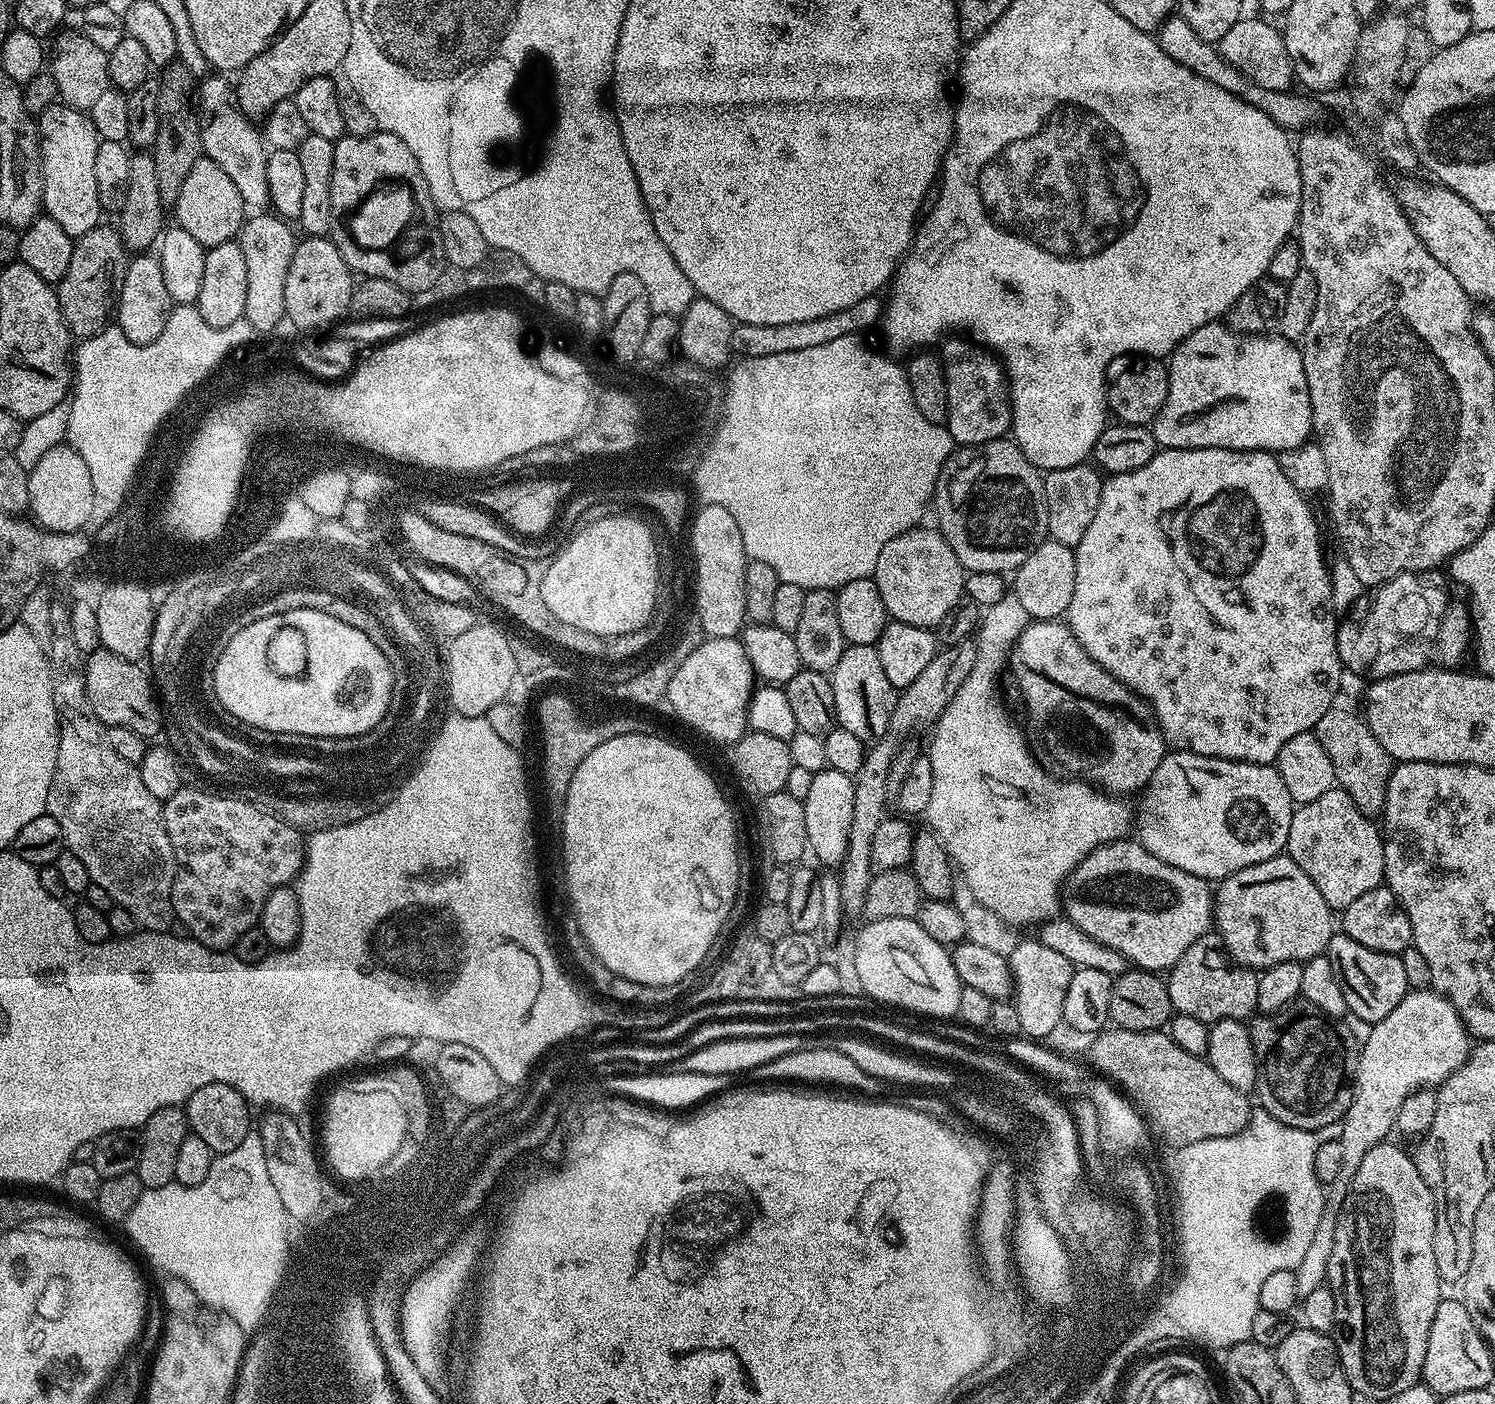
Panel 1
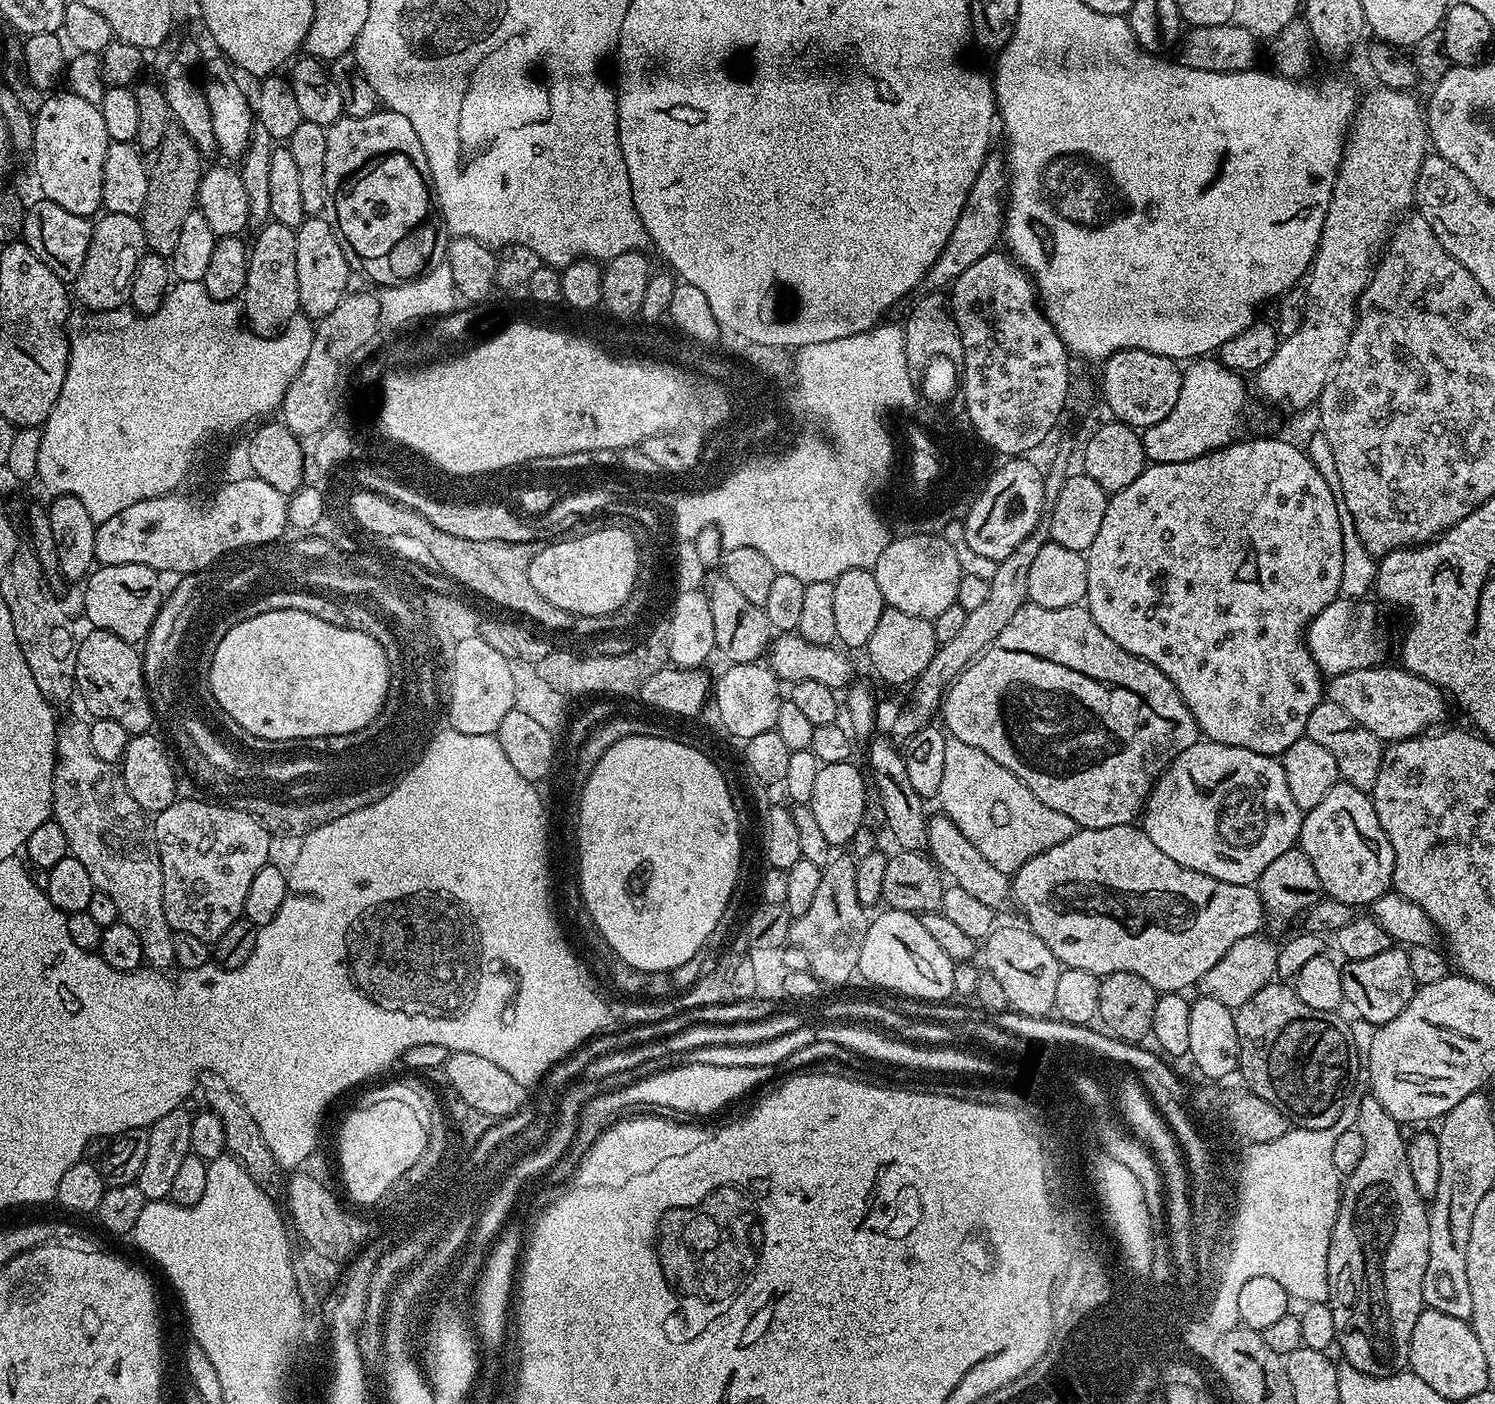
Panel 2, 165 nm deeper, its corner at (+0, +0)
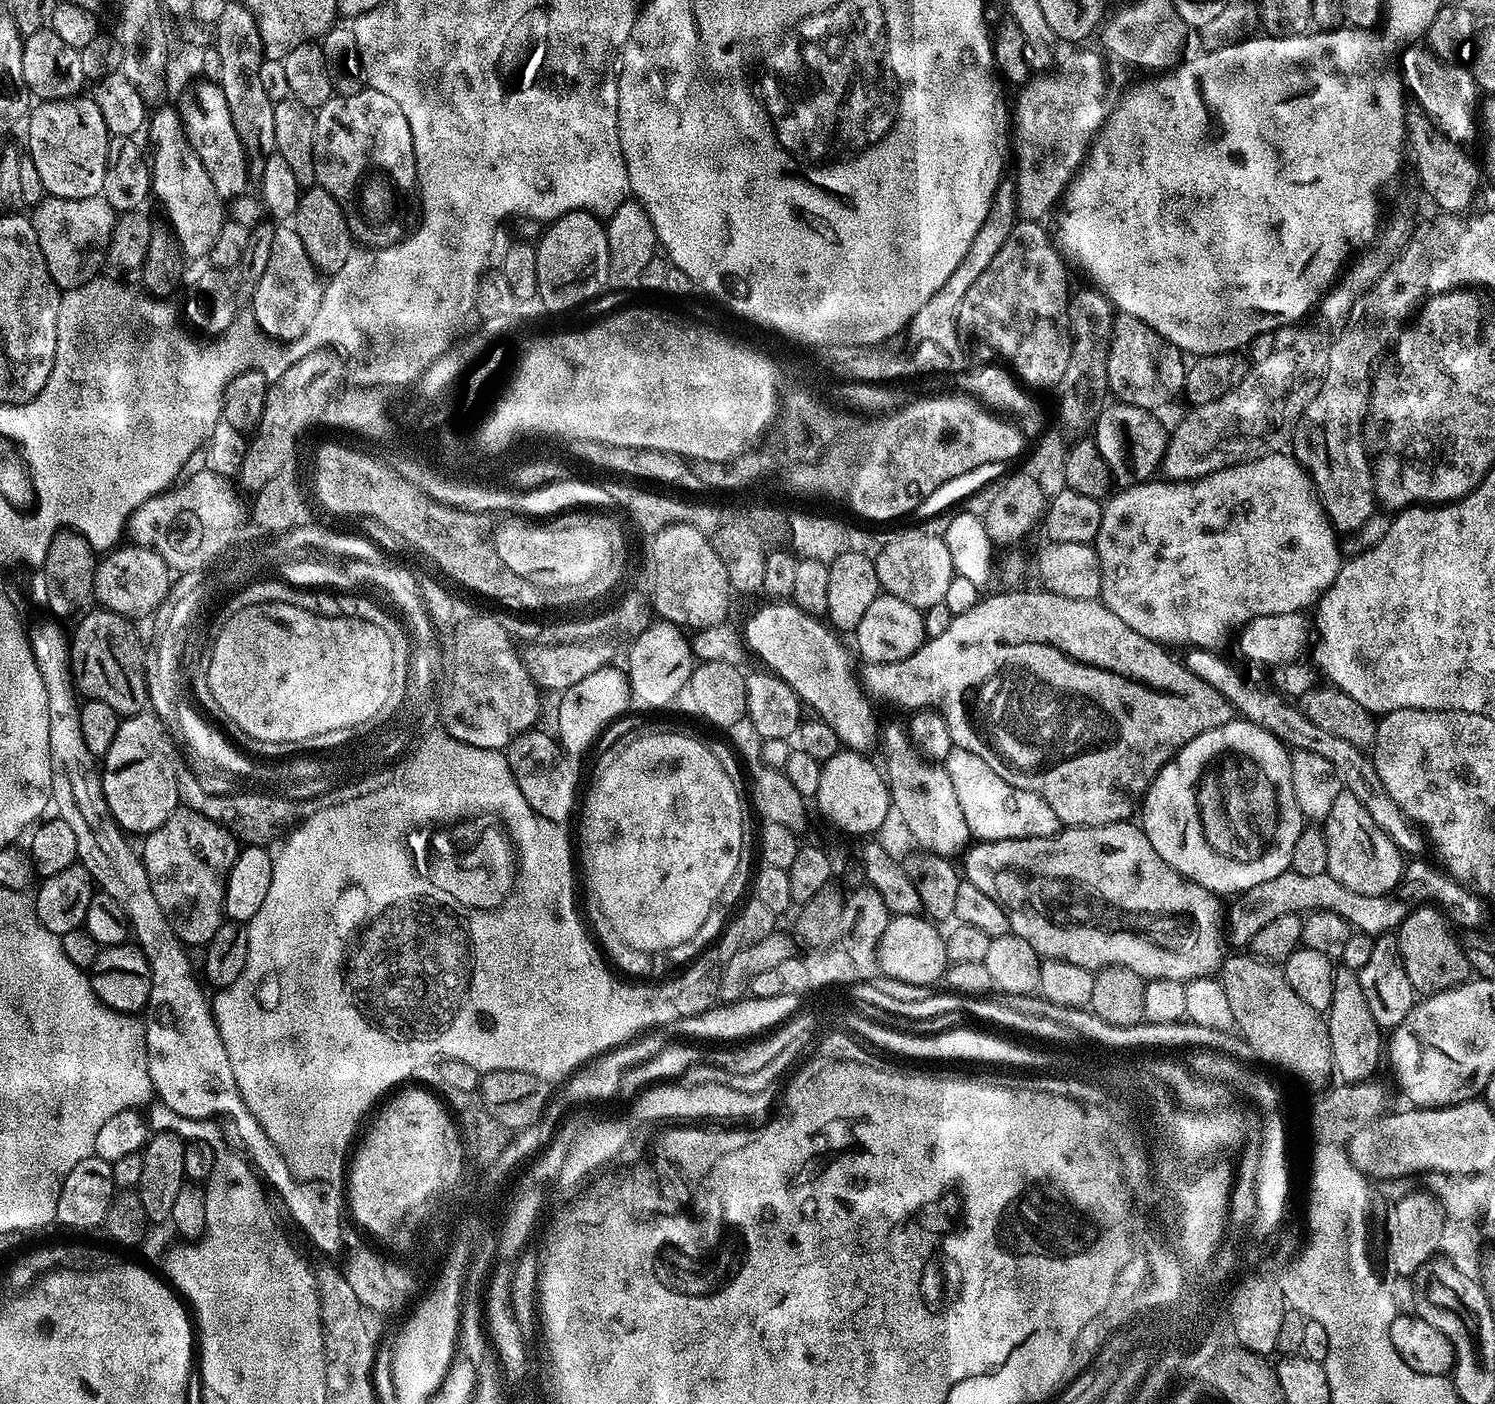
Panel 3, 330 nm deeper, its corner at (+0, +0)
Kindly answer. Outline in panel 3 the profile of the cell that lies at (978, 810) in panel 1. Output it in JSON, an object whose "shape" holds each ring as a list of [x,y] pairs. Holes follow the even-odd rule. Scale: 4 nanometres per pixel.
{"shape":[[[953,746],[942,766],[950,774],[950,782],[954,782],[954,794],[958,794],[966,826],[970,826],[977,841],[1042,838],[1055,836],[1061,831],[1060,819],[1054,810],[1050,810],[1050,806],[1046,806],[1042,797],[1030,790],[1010,786],[1006,778],[998,778],[998,774],[994,774],[994,770],[990,770],[990,766],[978,758],[978,754],[970,754],[970,750]]]}

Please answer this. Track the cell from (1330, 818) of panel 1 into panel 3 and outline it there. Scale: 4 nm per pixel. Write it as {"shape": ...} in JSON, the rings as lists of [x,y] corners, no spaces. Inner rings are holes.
{"shape":[[[1341,790],[1338,798],[1334,798],[1334,806],[1330,806],[1330,814],[1322,821],[1322,827],[1326,840],[1327,873],[1342,886],[1357,894],[1376,896],[1387,896],[1395,889],[1404,872],[1405,857],[1352,792]]]}

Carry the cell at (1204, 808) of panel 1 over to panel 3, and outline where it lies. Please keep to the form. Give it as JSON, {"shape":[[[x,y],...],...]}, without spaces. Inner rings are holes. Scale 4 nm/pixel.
{"shape":[[[1234,718],[1226,722],[1226,726],[1214,726],[1214,730],[1206,730],[1206,734],[1198,734],[1198,738],[1186,742],[1186,746],[1182,746],[1182,750],[1177,752],[1170,762],[1166,762],[1166,766],[1162,766],[1159,774],[1152,779],[1148,793],[1138,809],[1138,823],[1144,829],[1146,838],[1150,838],[1150,846],[1158,850],[1158,858],[1162,858],[1162,862],[1166,862],[1174,870],[1178,870],[1178,874],[1182,874],[1187,880],[1193,880],[1198,886],[1216,893],[1221,898],[1227,898],[1231,892],[1244,893],[1252,886],[1261,885],[1262,882],[1291,869],[1294,842],[1298,842],[1298,834],[1302,834],[1306,826],[1302,810],[1298,810],[1298,798],[1294,798],[1294,778],[1290,778],[1291,761],[1292,757],[1285,744],[1274,738],[1270,730],[1254,722]]]}

